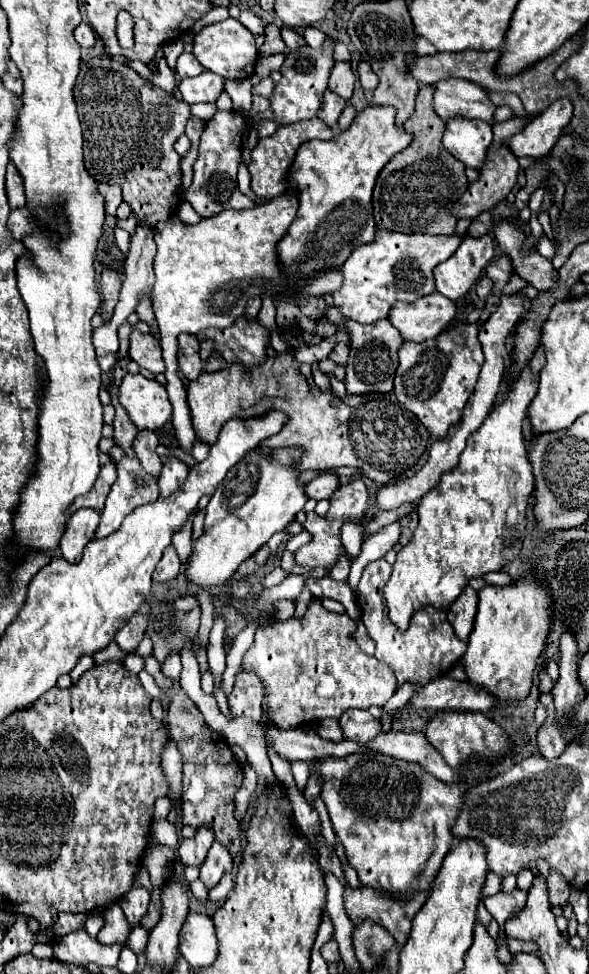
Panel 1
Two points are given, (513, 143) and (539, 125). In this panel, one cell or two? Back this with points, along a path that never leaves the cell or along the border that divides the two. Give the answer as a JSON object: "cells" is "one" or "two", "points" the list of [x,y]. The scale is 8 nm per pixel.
{"cells":"one","points":[[523,141]]}

